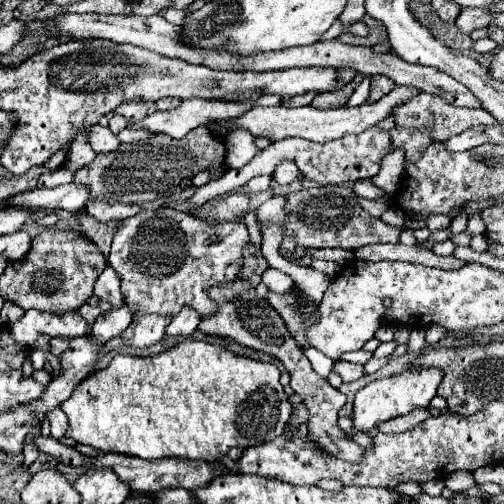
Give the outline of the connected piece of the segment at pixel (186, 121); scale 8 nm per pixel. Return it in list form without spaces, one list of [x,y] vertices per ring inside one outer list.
[[[260,94],[252,96],[246,102],[222,102],[222,100],[184,100],[178,108],[168,112],[154,112],[142,120],[128,120],[128,128],[144,128],[152,134],[164,132],[172,138],[182,138],[190,130],[206,124],[208,120],[232,120],[252,108],[252,102]]]

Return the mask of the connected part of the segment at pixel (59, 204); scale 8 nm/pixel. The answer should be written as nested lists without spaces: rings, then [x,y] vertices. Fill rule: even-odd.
[[[64,184],[56,188],[36,188],[28,194],[18,194],[12,198],[10,206],[16,208],[32,208],[32,210],[70,210],[78,212],[90,200],[90,190],[84,184]]]

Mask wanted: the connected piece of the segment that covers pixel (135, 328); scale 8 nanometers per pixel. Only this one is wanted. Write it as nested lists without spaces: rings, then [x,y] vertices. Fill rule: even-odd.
[[[134,314],[132,324],[128,326],[128,330],[124,330],[124,334],[112,338],[106,346],[104,352],[110,350],[118,350],[122,346],[134,346],[134,348],[144,348],[144,346],[152,346],[158,340],[162,340],[162,336],[166,334],[166,328],[170,324],[172,316],[152,316],[146,314],[144,318],[140,314]]]

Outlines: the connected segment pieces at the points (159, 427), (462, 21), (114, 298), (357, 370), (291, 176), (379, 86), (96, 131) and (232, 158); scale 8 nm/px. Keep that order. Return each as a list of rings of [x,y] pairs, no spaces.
[[[192,338],[176,344],[170,350],[154,354],[154,356],[144,356],[142,358],[142,356],[116,354],[106,368],[90,374],[86,380],[82,380],[76,386],[76,390],[72,392],[72,396],[66,402],[60,404],[60,408],[68,416],[68,424],[70,424],[64,436],[76,440],[78,444],[90,444],[92,448],[98,448],[102,452],[120,452],[120,454],[128,454],[128,456],[136,456],[136,458],[144,458],[144,460],[192,458],[192,460],[206,460],[206,462],[216,462],[232,446],[248,448],[248,446],[256,446],[256,444],[264,442],[268,438],[268,434],[276,434],[278,436],[284,430],[284,426],[286,426],[286,422],[290,418],[290,412],[292,412],[292,404],[290,404],[288,396],[284,394],[284,388],[280,384],[280,370],[272,362],[262,362],[262,360],[238,356],[232,350],[228,350],[226,346],[210,344],[210,342],[202,342],[202,340],[192,340]]]
[[[462,8],[460,16],[456,18],[456,26],[462,34],[470,34],[476,28],[488,28],[490,24],[492,24],[492,12],[490,10]]]
[[[110,266],[104,268],[104,272],[98,276],[94,284],[94,296],[100,300],[106,300],[112,304],[112,308],[118,308],[122,304],[122,294],[120,294],[120,278],[116,272],[112,272]]]
[[[336,362],[334,370],[342,376],[344,382],[352,382],[364,376],[364,364],[352,364],[352,362]]]
[[[280,162],[280,164],[276,166],[272,178],[274,178],[278,184],[286,186],[286,184],[294,182],[294,180],[298,178],[298,174],[300,174],[300,170],[296,170],[296,164],[294,164],[294,162]]]
[[[372,76],[372,86],[370,86],[370,98],[368,102],[372,100],[378,100],[382,96],[386,96],[396,84],[392,82],[392,78],[384,78],[384,76]]]
[[[102,124],[92,126],[92,134],[88,136],[88,140],[96,152],[112,152],[120,146],[120,142],[112,134],[112,130],[108,126],[102,126]]]
[[[234,130],[226,138],[226,166],[228,168],[240,168],[246,166],[248,160],[252,160],[260,150],[254,144],[254,137],[246,130]]]

